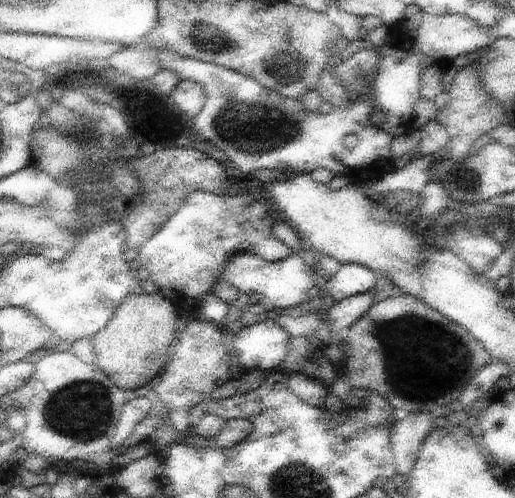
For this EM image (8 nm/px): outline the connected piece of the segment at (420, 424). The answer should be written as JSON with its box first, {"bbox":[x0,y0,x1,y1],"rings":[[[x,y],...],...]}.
{"bbox":[391,413,435,480],"rings":[[[409,413],[393,424],[391,449],[393,452],[397,476],[406,480],[414,468],[422,443],[426,435],[435,427],[435,414]]]}

